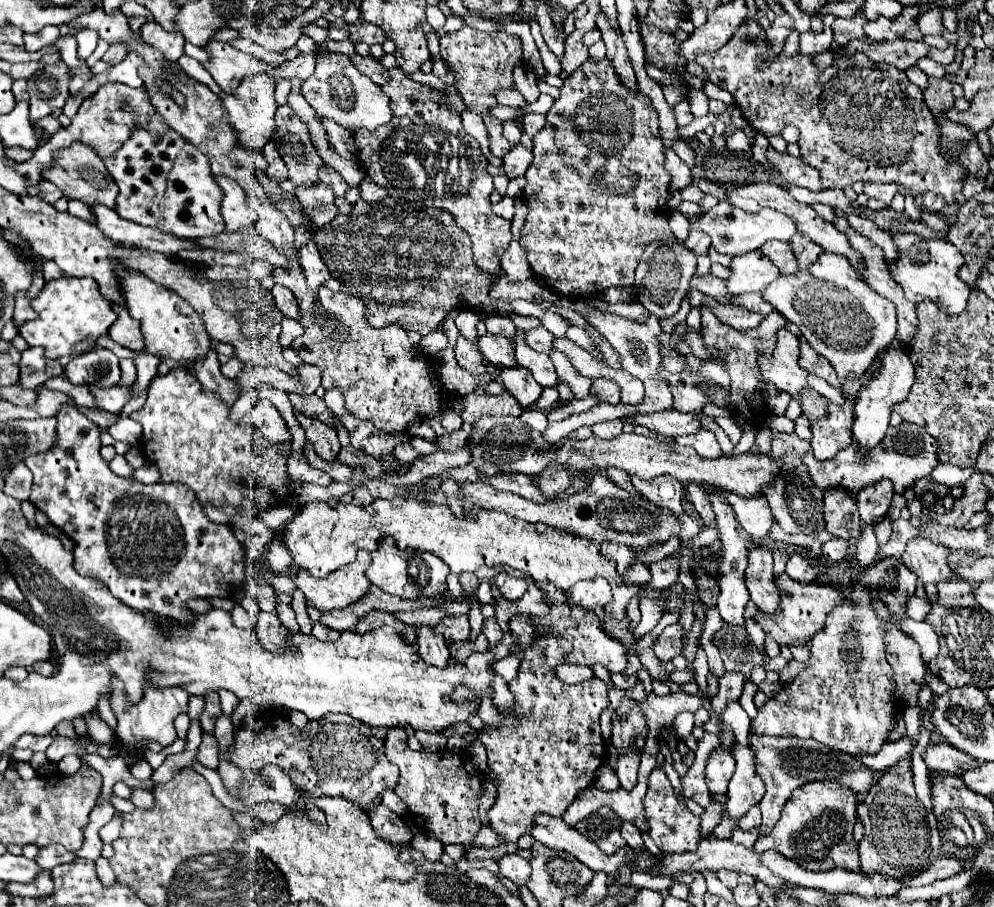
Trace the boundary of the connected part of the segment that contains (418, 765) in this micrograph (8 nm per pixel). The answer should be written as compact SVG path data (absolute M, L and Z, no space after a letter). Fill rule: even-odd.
M394 727L388 731L386 755L400 769L400 779L396 785L396 795L406 801L408 811L412 813L418 827L434 833L442 843L464 845L470 849L470 843L476 839L482 829L482 821L478 815L478 801L482 797L484 775L472 757L452 751L410 751L406 745L406 731L402 727Z

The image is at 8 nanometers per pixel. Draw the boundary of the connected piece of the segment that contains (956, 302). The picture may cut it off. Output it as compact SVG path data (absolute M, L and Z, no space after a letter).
M914 233L894 235L894 243L898 245L900 257L890 265L890 269L896 283L904 289L908 301L920 303L924 299L930 299L950 315L958 315L966 309L972 289L958 275L960 267L964 265L964 257L952 243L944 243L944 239L924 239Z

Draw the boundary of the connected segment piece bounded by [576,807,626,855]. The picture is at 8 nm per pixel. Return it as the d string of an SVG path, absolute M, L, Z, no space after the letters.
M608 807L584 817L576 825L576 831L588 835L588 839L592 839L592 843L596 843L608 855L616 853L620 847L626 847L626 841L620 835L620 817Z

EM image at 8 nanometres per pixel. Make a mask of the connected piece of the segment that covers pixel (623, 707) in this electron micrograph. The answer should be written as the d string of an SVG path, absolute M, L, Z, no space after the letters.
M624 697L616 715L612 717L612 745L618 751L624 749L642 749L648 735L646 719L640 713L638 701Z

